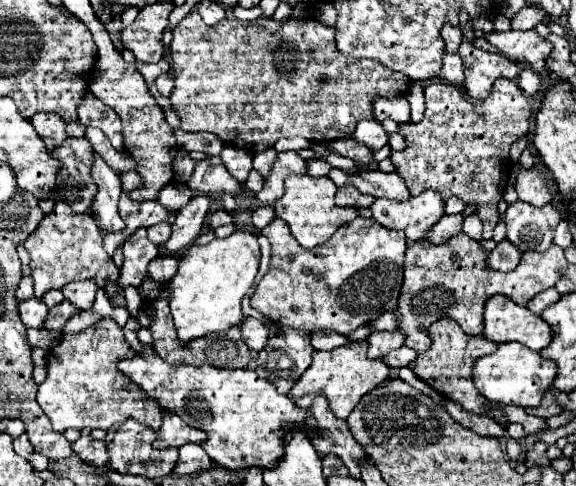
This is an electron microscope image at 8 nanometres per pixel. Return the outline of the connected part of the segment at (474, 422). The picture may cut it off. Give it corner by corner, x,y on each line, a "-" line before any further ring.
447,400
445,410
451,414
451,418
455,418
455,422
459,422
463,428
469,428
481,436
491,436
497,440
505,440
507,432
501,424
497,424
493,418
489,416
479,416
479,414
463,414
463,410
459,410
459,406
455,406
455,402

